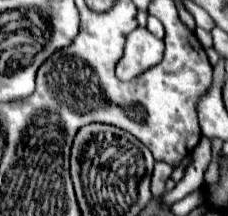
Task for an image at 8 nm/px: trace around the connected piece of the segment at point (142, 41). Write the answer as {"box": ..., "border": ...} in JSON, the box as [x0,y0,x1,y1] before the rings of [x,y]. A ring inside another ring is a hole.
{"box":[116,28,164,82],"border":[[[136,28],[130,32],[124,48],[124,56],[116,66],[116,76],[126,82],[134,76],[156,66],[164,56],[164,42],[152,36],[146,28]]]}

